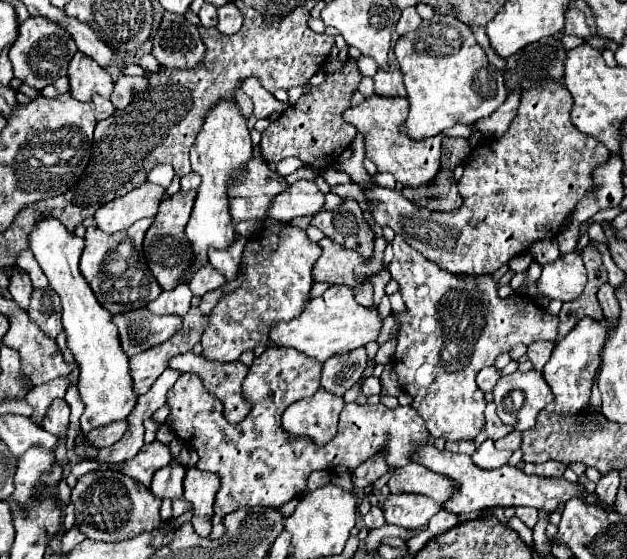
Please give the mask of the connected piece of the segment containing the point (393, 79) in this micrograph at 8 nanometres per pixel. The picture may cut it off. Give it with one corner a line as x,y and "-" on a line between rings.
391,57
389,69
377,69
375,73
375,93
385,95
385,97
405,97
405,87
403,87
403,75
399,69
399,63

